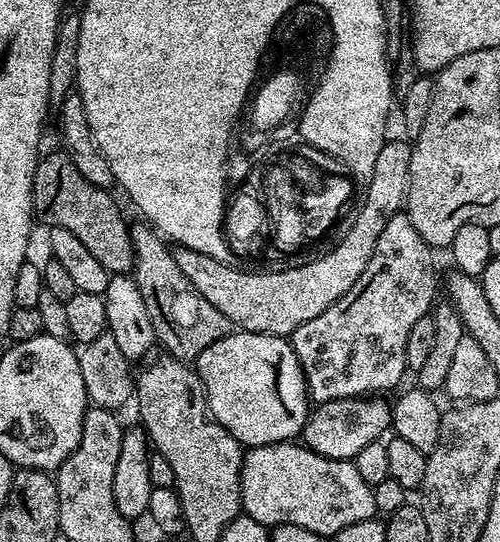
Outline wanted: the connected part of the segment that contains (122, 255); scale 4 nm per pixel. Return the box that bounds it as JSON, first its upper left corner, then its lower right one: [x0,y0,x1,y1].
[31,152,135,274]

